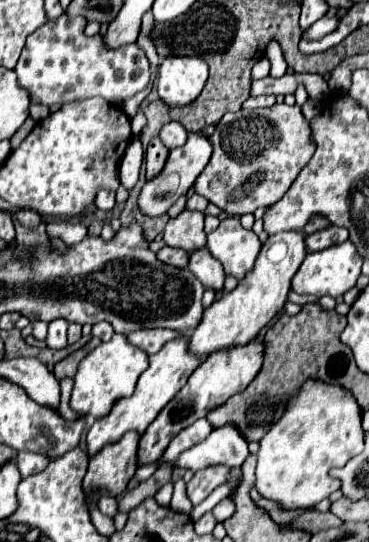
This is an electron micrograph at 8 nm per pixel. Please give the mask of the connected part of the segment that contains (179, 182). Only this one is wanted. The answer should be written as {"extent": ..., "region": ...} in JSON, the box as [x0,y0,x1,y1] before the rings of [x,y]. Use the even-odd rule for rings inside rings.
{"extent":[137,133,211,217],"region":[[[189,133],[189,139],[183,147],[177,147],[173,151],[169,151],[169,157],[167,157],[167,163],[165,167],[161,169],[161,173],[153,179],[147,179],[147,183],[143,185],[139,197],[137,197],[137,207],[143,215],[147,217],[159,217],[163,213],[167,213],[167,209],[181,197],[185,195],[195,179],[201,175],[201,171],[205,169],[205,165],[209,163],[209,157],[211,157],[211,143],[207,141],[207,137],[201,137],[199,133]]]}

